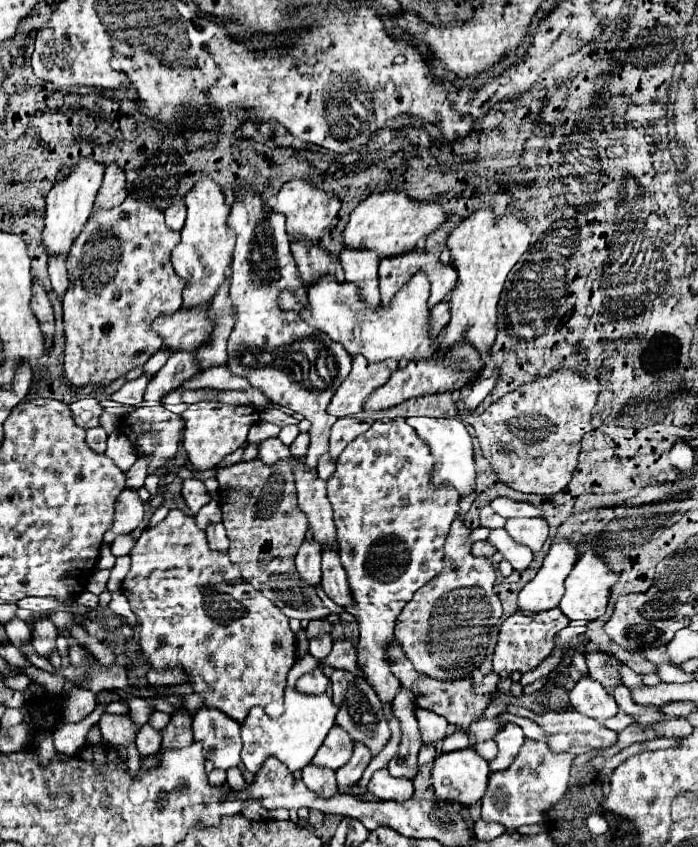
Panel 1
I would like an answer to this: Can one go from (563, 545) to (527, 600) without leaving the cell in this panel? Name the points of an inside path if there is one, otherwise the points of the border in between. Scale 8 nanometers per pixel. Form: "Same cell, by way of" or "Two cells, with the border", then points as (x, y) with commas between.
Same cell, by way of (559, 572)

